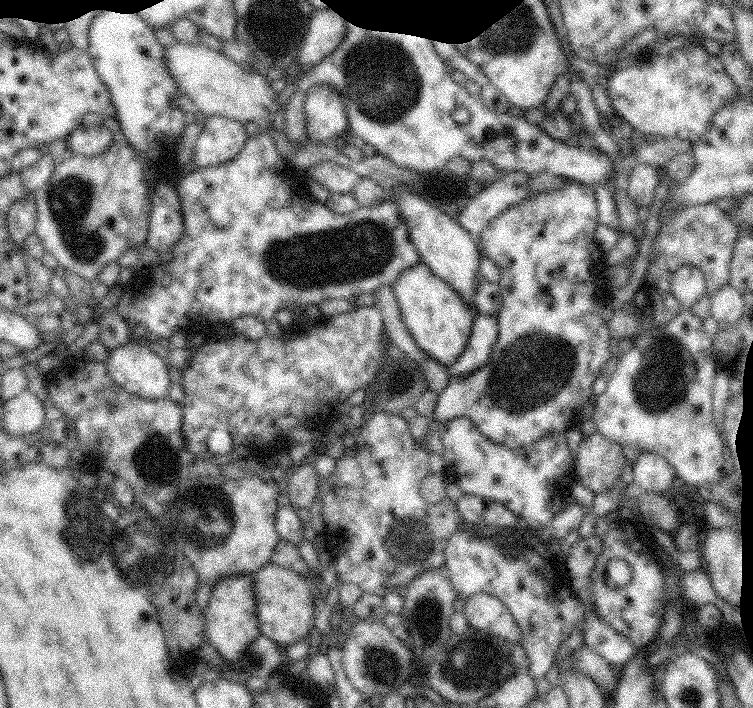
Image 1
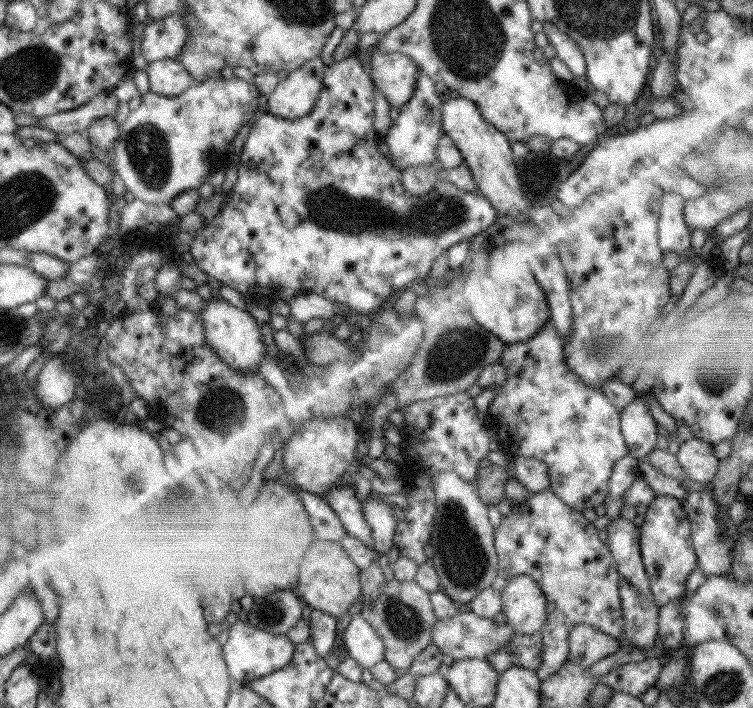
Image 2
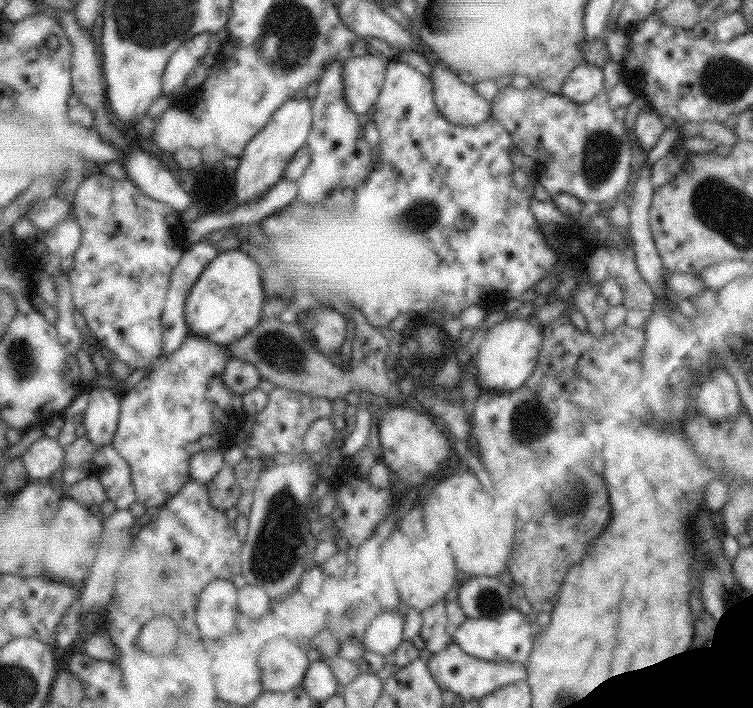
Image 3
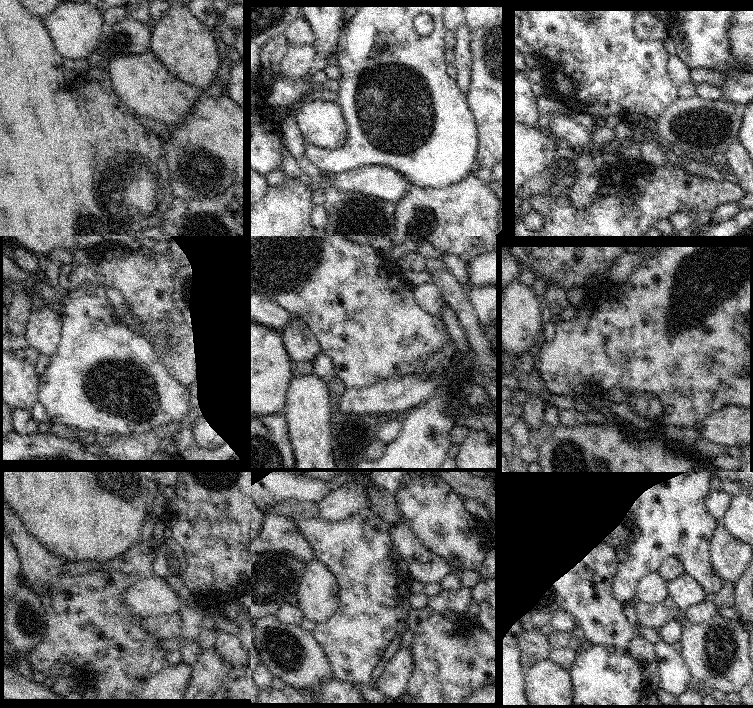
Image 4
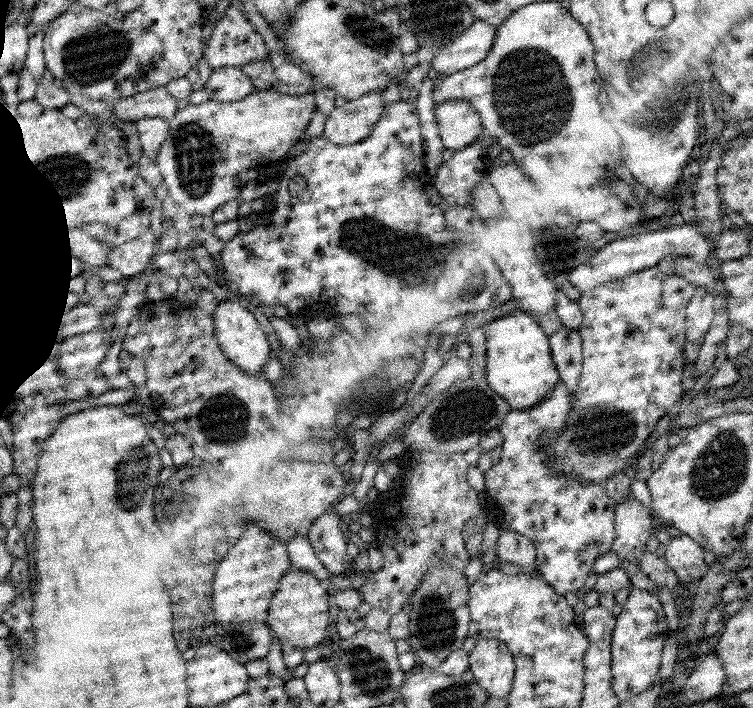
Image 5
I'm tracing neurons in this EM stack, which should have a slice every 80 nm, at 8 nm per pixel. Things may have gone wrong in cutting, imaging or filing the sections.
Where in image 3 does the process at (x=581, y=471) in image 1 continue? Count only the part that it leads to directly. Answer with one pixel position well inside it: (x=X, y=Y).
(x=102, y=421)

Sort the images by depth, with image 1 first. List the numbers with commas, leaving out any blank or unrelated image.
1, 4, 5, 2, 3

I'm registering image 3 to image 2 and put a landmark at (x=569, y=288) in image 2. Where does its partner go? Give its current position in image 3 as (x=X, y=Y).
(x=169, y=289)

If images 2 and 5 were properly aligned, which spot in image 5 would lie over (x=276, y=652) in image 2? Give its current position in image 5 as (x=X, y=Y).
(x=236, y=676)

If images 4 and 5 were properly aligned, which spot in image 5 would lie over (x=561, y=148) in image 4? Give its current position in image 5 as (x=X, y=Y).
(x=333, y=475)

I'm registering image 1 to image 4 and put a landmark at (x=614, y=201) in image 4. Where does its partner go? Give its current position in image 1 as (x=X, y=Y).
(x=286, y=393)

